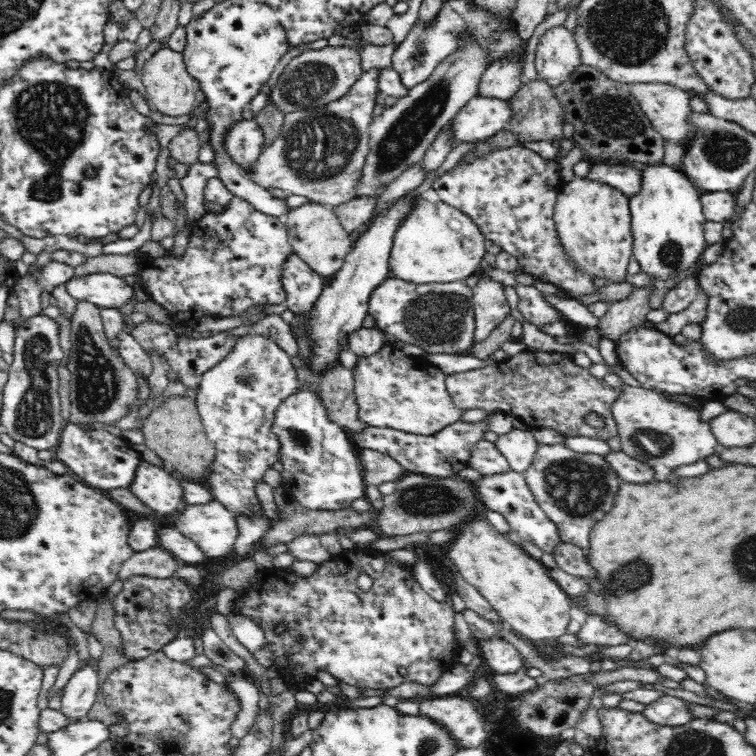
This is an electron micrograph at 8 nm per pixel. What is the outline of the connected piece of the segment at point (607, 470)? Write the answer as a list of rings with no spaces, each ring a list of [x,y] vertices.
[[[539,444],[532,464],[523,473],[526,485],[536,498],[540,509],[548,516],[551,522],[558,525],[560,537],[563,543],[571,543],[584,550],[591,546],[591,530],[603,520],[614,507],[616,494],[620,492],[620,485],[624,480],[614,470],[605,455],[581,454],[568,448],[566,444],[546,445]]]

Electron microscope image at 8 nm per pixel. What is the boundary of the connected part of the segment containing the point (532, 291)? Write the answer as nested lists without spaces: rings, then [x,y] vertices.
[[[520,285],[515,286],[515,290],[519,298],[519,312],[528,324],[534,324],[542,332],[542,330],[546,331],[548,324],[559,320],[560,312],[534,287]]]

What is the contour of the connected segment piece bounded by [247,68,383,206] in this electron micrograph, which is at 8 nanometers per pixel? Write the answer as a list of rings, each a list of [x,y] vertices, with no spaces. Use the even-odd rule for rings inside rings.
[[[370,68],[344,96],[325,107],[285,114],[280,135],[247,169],[252,180],[268,190],[278,187],[321,205],[336,206],[354,198],[370,154],[369,126],[375,118],[372,110],[376,108],[382,74],[382,69]]]

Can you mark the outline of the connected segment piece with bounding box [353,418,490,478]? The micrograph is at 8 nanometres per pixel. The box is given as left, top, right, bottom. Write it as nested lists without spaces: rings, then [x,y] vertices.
[[[486,418],[478,422],[456,422],[425,435],[413,431],[394,430],[392,427],[369,426],[362,432],[354,432],[353,439],[358,448],[370,448],[399,462],[408,473],[434,476],[436,478],[452,477],[454,474],[472,468],[470,458],[477,442],[484,440],[484,434],[490,430]]]

